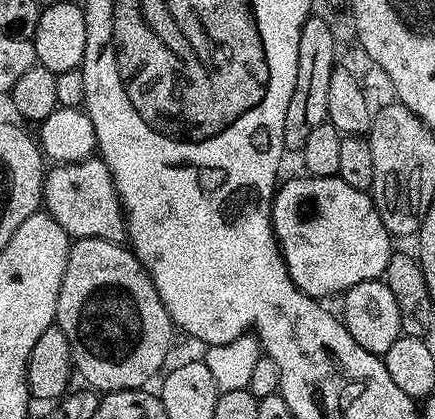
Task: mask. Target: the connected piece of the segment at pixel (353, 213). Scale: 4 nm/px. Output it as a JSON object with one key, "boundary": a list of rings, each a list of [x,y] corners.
{"boundary":[[[300,174],[294,180],[289,180],[280,185],[277,191],[273,193],[273,233],[277,235],[277,245],[281,248],[281,256],[285,260],[287,270],[291,274],[291,278],[295,282],[295,286],[300,292],[306,292],[307,295],[317,298],[333,298],[338,294],[348,292],[351,286],[355,286],[359,282],[367,282],[368,280],[380,280],[384,277],[387,270],[387,262],[392,258],[395,251],[394,241],[389,235],[387,226],[383,226],[383,218],[379,218],[379,210],[373,205],[373,198],[369,192],[360,192],[355,190],[355,186],[347,186],[347,182],[343,182],[340,176],[310,176],[308,174]]]}

